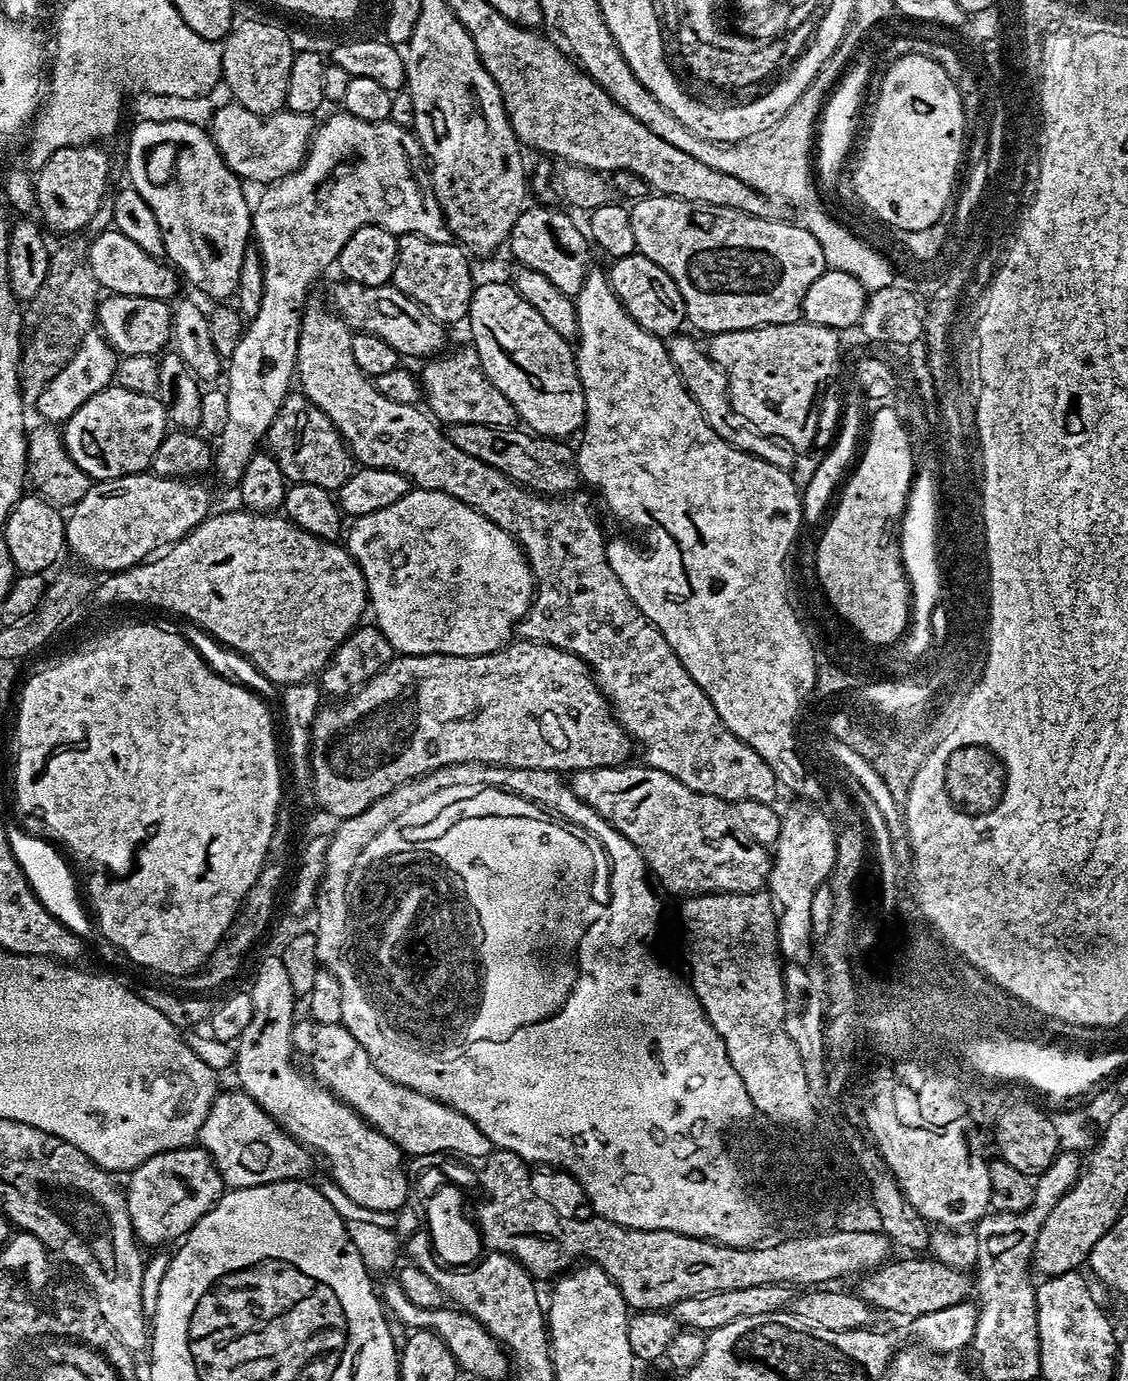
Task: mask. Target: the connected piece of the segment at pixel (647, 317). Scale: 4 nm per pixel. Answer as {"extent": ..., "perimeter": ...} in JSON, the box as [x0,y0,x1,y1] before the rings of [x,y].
{"extent":[607,252,685,338],"perimeter":[[[631,252],[628,256],[617,256],[611,261],[612,268],[607,269],[608,281],[622,306],[650,334],[661,338],[671,338],[685,327],[684,299],[670,274],[662,270],[650,258],[641,256],[639,252]]]}

